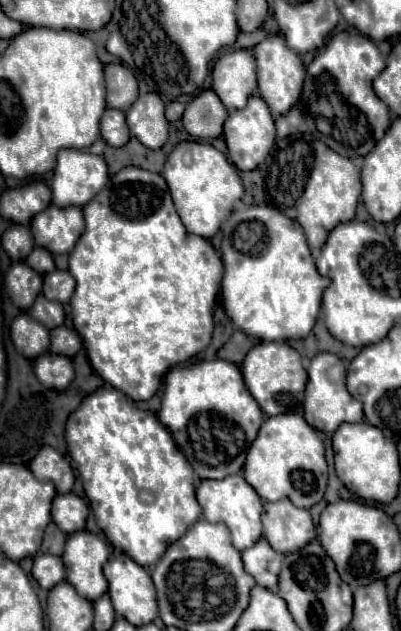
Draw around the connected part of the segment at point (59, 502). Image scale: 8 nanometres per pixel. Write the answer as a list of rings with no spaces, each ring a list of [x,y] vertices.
[[[74,493],[56,495],[52,503],[52,519],[64,533],[82,531],[86,527],[88,513],[90,511],[88,511],[86,501]]]

